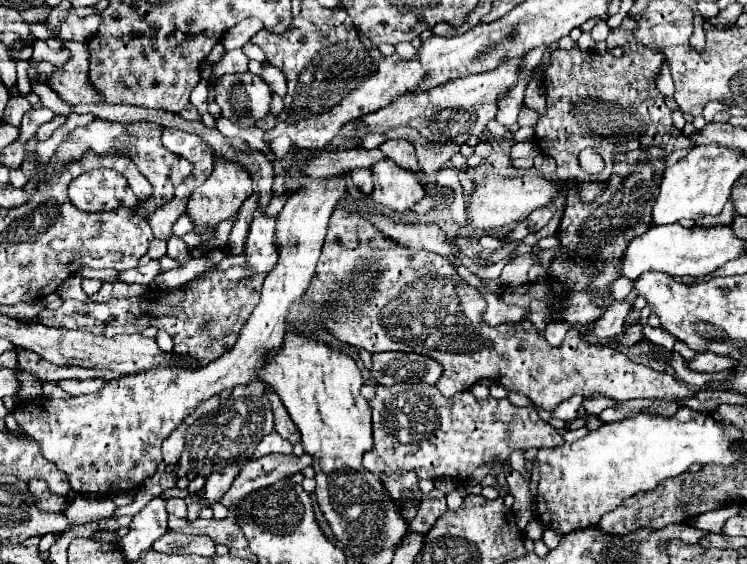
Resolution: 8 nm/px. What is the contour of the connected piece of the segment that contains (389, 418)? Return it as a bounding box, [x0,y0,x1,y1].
[364,383,566,479]

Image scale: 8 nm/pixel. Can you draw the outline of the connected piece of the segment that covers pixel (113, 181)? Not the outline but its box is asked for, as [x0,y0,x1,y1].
[68,169,138,211]

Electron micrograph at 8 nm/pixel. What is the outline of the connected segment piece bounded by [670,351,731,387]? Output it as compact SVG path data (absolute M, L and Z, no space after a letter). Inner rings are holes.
M674 351L674 355L672 356L671 367L676 372L676 375L680 381L683 383L688 383L690 385L695 385L697 387L703 387L709 381L714 380L724 380L729 377L731 371L720 371L712 374L708 373L696 373L687 368L685 365L686 362L684 358Z

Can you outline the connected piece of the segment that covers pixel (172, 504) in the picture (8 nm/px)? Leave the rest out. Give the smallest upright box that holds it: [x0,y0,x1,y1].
[166,499,186,517]

